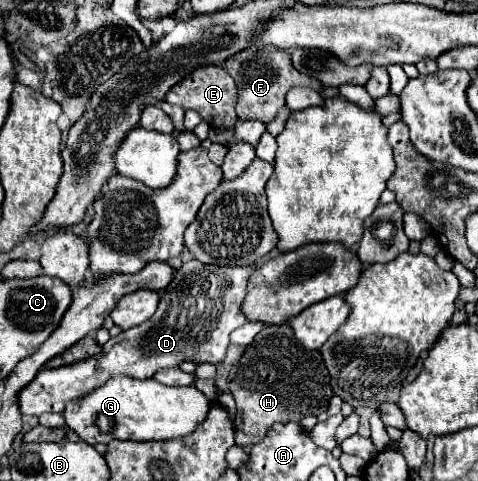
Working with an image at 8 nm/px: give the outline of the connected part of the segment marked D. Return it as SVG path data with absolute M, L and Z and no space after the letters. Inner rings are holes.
M196 259L186 261L174 273L172 283L160 293L160 305L152 319L148 319L142 327L134 327L112 337L104 345L102 353L92 359L82 359L80 363L64 365L60 369L40 369L38 375L18 393L20 413L62 413L70 399L90 393L114 375L146 379L152 377L160 367L178 367L182 361L220 363L230 343L228 335L246 323L240 305L246 297L246 285L254 269L254 265L216 267L204 265ZM140 333L146 333L146 337Z

